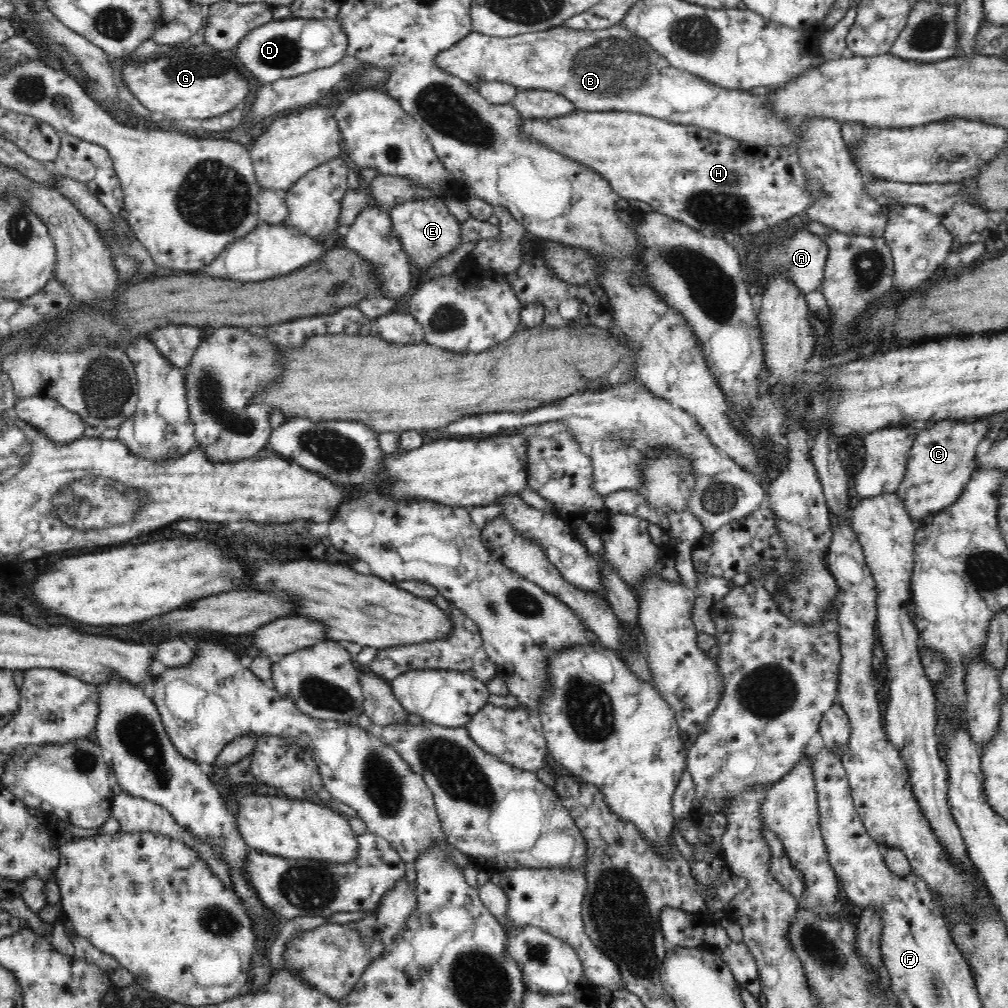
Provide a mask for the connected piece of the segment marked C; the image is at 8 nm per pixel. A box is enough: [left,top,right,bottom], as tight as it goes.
[898,419,990,527]

